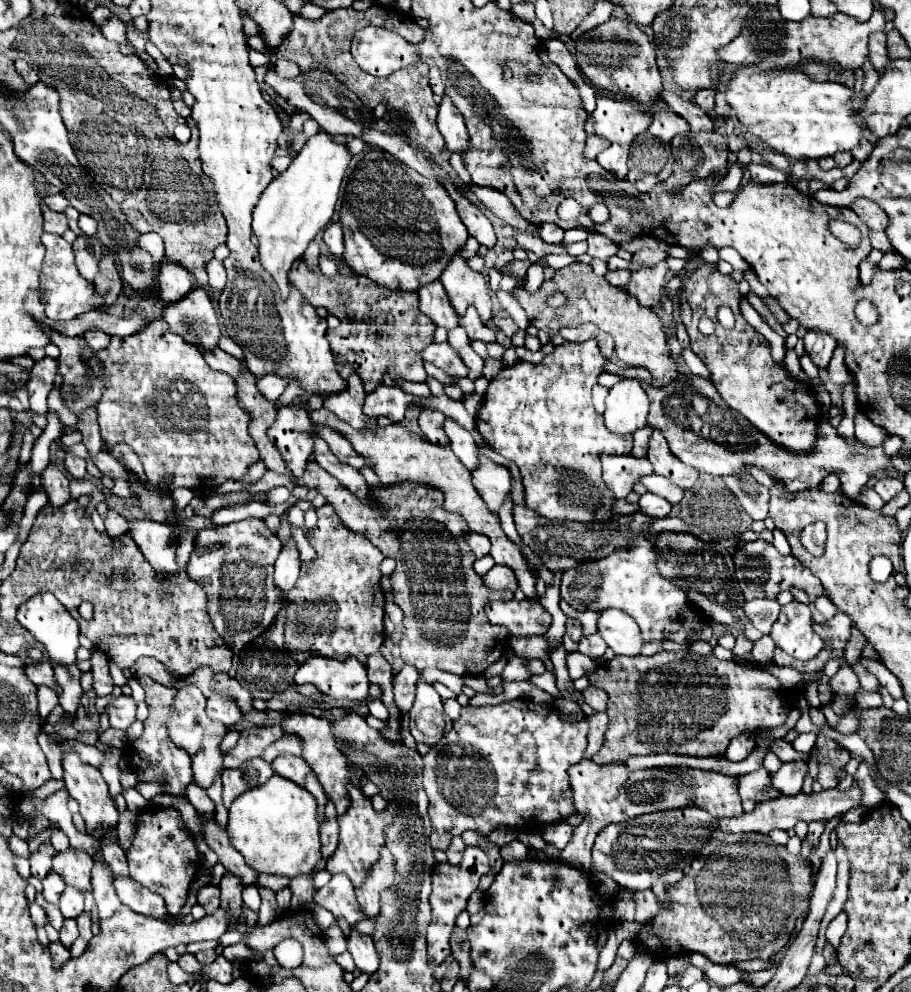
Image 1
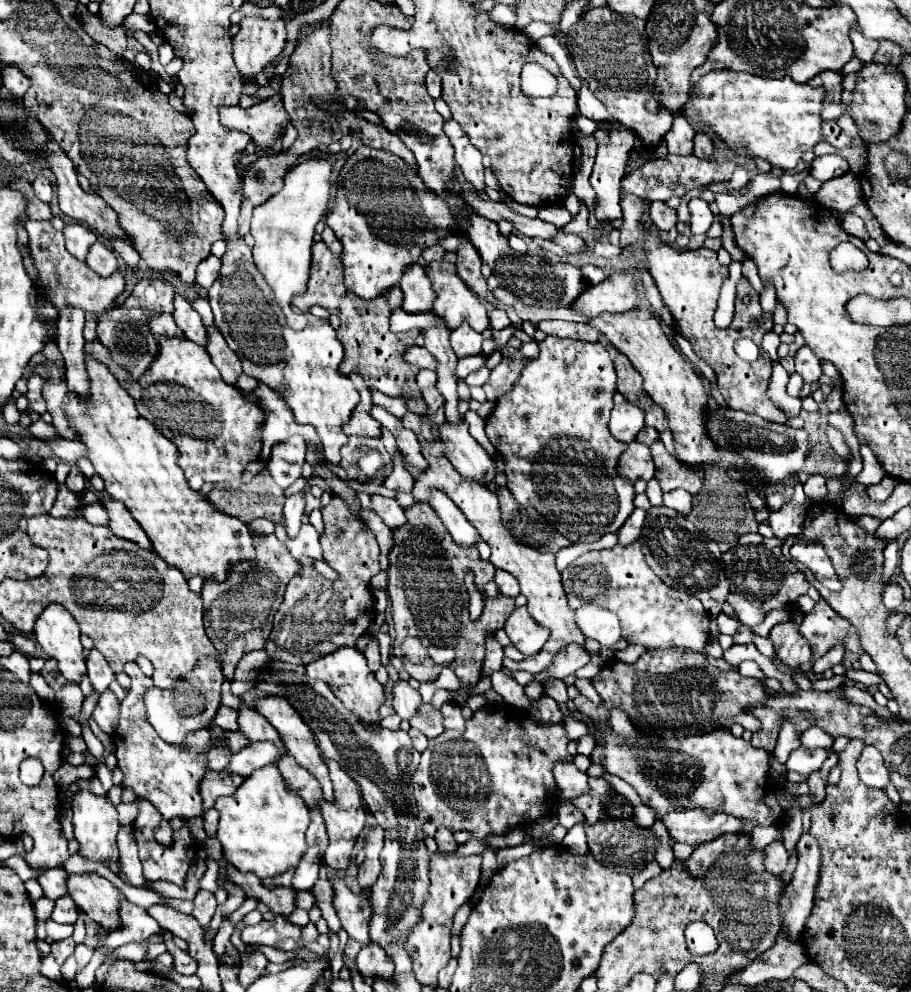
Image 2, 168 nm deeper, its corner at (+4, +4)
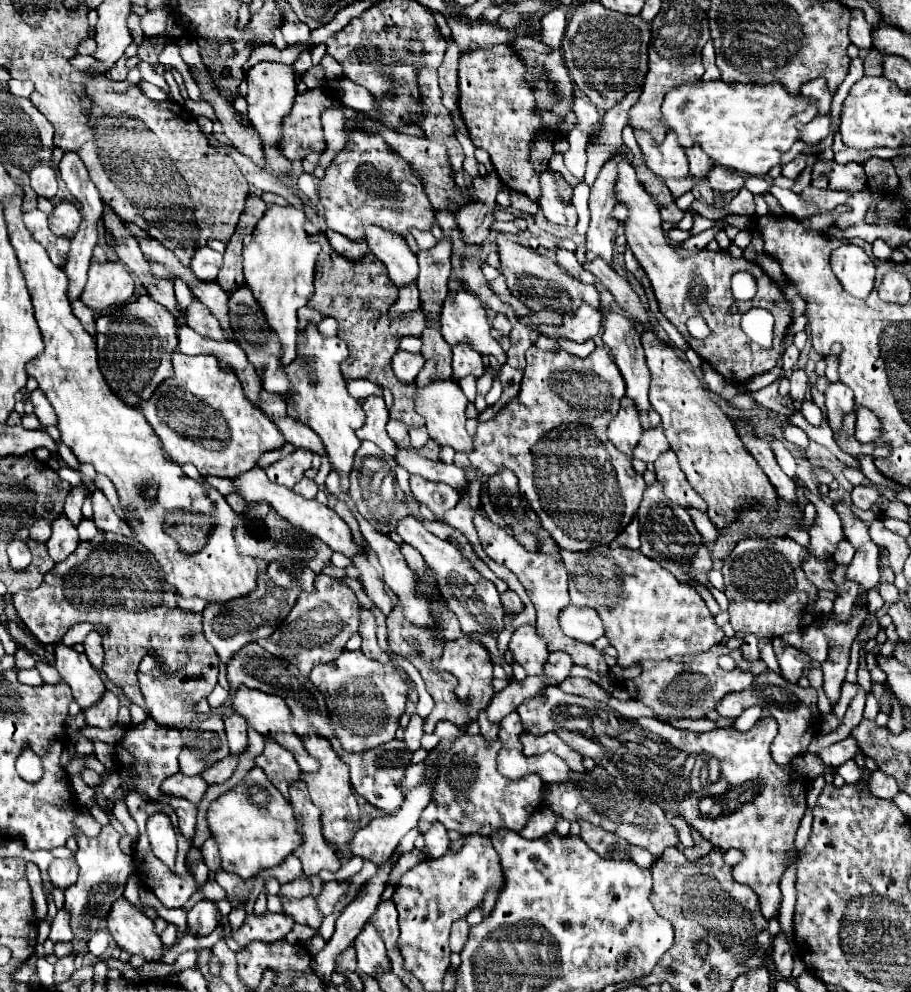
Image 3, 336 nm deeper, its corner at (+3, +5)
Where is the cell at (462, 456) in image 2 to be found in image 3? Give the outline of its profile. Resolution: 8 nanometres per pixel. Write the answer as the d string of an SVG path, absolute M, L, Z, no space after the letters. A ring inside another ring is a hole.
M433 378L433 380L429 380L427 386L417 388L415 404L417 404L417 412L425 418L425 426L429 430L429 436L437 444L451 446L457 452L471 452L473 450L473 438L465 430L465 422L467 422L465 408L469 404L469 400L465 398L457 380L453 380L453 378Z

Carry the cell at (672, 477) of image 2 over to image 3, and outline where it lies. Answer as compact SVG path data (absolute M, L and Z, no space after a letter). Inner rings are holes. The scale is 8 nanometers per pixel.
M667 450L665 454L659 456L659 460L655 462L655 474L657 474L657 480L663 484L663 490L671 502L679 504L685 510L695 508L705 512L705 502L695 494L695 490L687 482L685 474L677 464L673 450Z

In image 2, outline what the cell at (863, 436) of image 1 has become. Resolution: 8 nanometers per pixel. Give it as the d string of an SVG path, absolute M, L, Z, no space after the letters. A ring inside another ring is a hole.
M860 445L860 455L862 455L862 471L858 473L856 481L864 487L870 487L874 485L878 479L882 479L886 475L886 471L882 469L882 465L878 463L878 459L874 457L872 449L868 445Z

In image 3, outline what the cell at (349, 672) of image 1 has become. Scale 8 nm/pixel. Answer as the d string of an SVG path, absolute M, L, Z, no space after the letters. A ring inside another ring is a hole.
M343 650L343 654L337 658L337 664L313 668L309 680L319 692L333 698L325 702L331 716L333 734L345 752L363 752L395 738L399 718L405 714L411 682L403 668L397 668L393 662L381 664L371 660L361 650Z

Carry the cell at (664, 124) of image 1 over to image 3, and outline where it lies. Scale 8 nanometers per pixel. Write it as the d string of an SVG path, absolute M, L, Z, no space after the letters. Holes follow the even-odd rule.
M693 146L691 150L687 150L687 158L689 158L691 174L695 178L707 178L707 172L713 168L713 162L707 160L707 154L703 154L703 150L699 150L699 146Z

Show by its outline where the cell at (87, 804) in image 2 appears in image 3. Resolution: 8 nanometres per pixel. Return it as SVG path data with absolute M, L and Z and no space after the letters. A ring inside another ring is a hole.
M111 824L105 826L97 838L87 838L83 834L77 836L79 850L75 858L79 862L79 880L65 890L65 910L71 912L71 930L75 940L87 942L89 936L99 930L101 918L109 914L113 902L125 892L127 878L133 872L133 860L121 852L119 838L119 832Z

